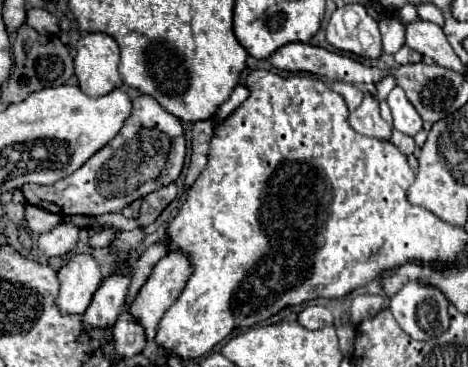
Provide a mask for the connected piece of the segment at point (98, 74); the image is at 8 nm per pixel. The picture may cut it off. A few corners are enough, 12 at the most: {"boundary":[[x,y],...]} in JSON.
{"boundary":[[108,34],[78,40],[74,72],[88,96],[122,86]]}

